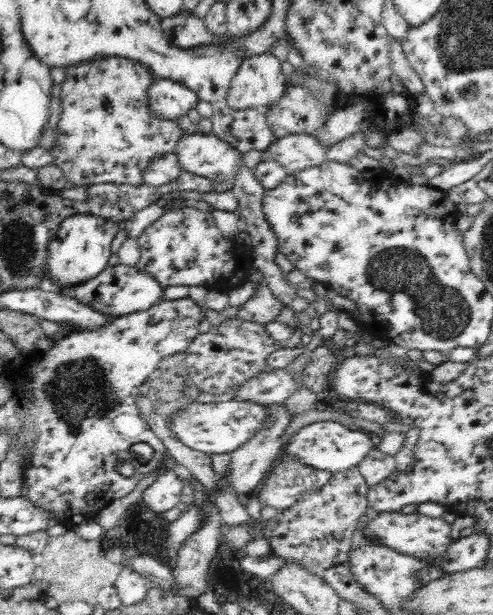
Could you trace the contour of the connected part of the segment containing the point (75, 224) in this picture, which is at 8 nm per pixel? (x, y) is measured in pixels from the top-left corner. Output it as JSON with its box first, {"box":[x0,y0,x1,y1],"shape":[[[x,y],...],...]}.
{"box":[46,213,125,294],"shape":[[[93,213],[79,214],[64,218],[48,244],[46,272],[49,275],[47,288],[64,294],[64,288],[85,282],[103,272],[111,258],[111,242],[115,234],[125,225]]]}

